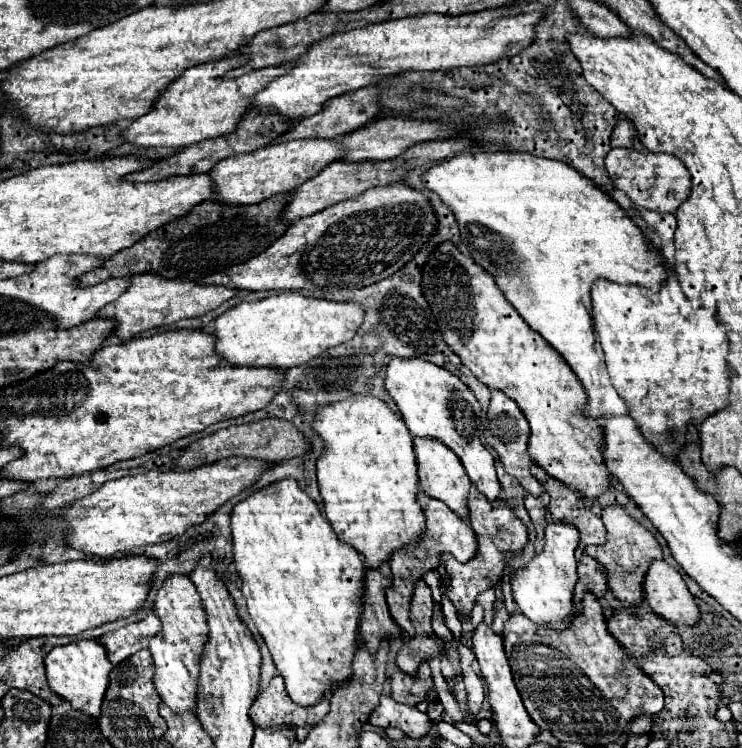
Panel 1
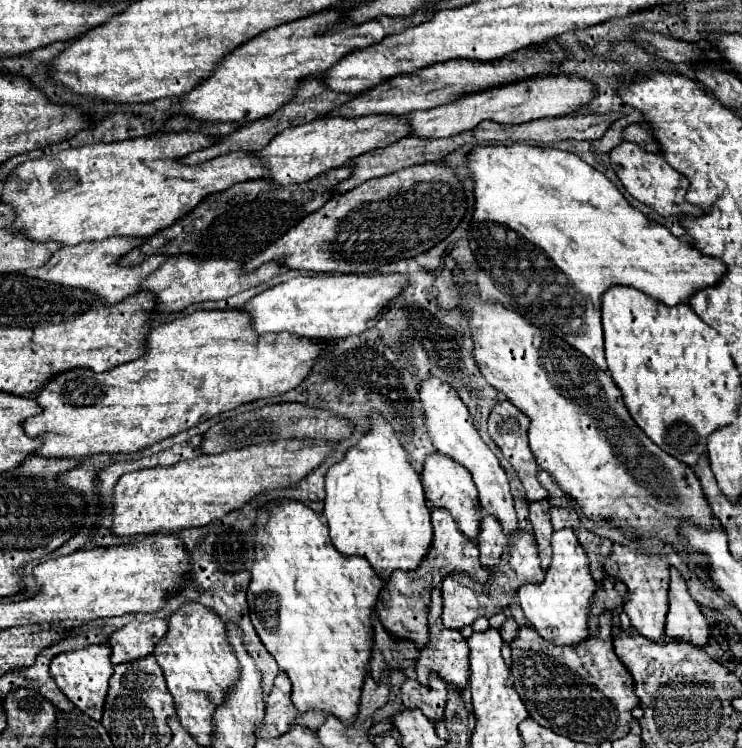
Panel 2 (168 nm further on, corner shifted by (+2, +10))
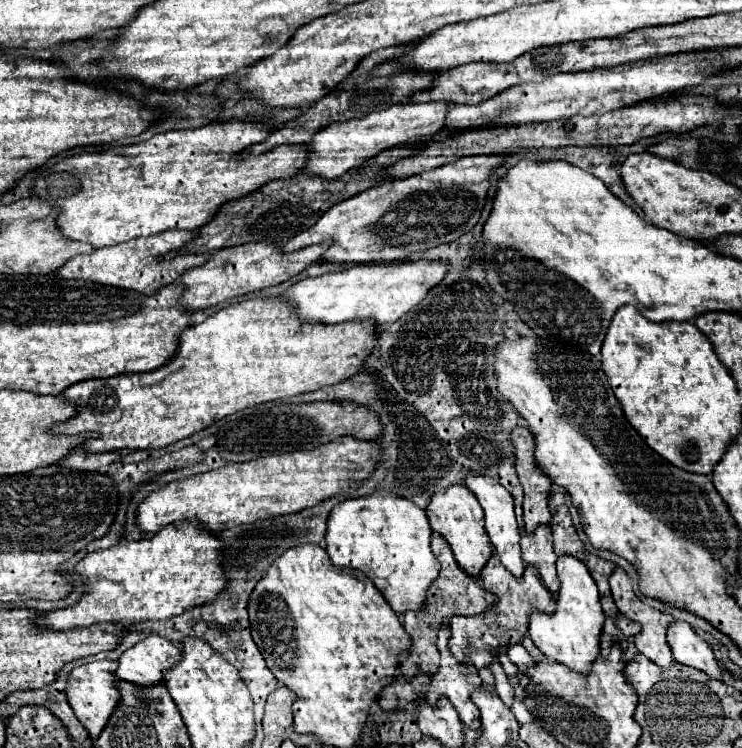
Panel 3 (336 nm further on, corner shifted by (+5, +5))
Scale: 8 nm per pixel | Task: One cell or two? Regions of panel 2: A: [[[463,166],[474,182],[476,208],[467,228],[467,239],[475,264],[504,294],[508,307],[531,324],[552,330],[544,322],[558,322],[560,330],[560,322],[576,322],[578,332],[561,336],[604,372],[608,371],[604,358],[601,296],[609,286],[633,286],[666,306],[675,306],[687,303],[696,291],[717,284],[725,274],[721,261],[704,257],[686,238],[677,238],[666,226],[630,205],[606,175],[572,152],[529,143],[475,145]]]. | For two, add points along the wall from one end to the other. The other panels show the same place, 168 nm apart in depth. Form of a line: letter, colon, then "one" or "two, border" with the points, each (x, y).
A: one

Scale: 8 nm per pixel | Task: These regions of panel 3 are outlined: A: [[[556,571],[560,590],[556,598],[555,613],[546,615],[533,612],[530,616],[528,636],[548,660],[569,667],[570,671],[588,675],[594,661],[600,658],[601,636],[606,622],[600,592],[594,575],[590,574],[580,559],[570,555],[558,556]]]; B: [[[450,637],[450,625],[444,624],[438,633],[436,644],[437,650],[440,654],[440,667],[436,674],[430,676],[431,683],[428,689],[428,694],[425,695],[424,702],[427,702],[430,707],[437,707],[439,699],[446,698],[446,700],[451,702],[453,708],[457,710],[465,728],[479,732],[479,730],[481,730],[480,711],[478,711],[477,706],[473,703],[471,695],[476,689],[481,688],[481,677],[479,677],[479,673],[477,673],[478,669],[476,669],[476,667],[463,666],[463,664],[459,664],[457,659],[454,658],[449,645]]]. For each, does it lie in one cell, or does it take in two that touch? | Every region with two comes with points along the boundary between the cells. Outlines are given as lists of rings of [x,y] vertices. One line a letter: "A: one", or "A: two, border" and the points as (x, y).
A: one
B: one

